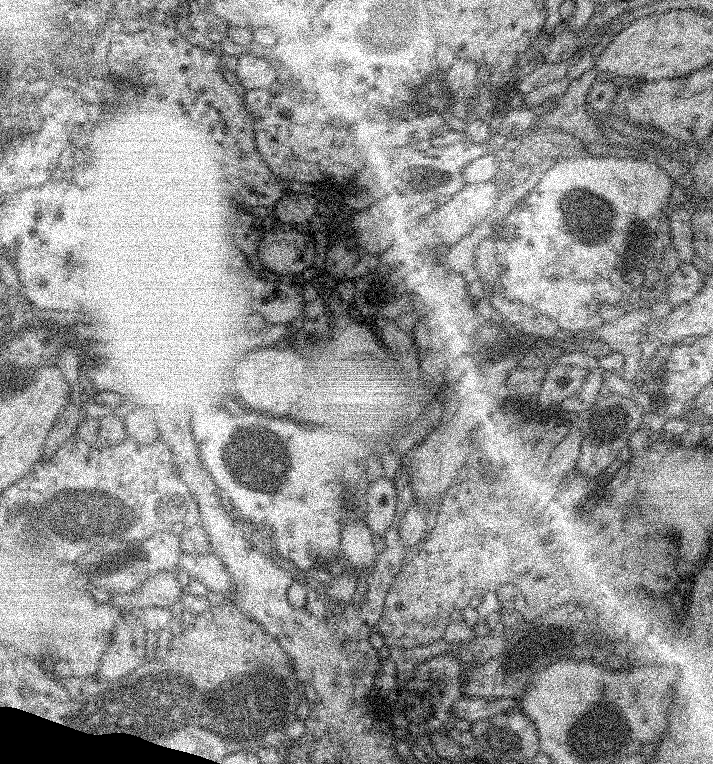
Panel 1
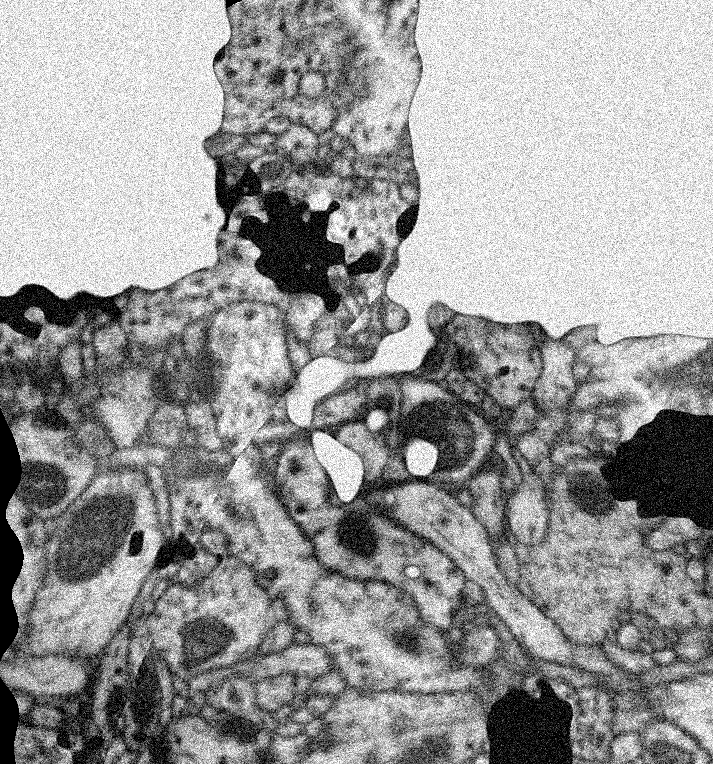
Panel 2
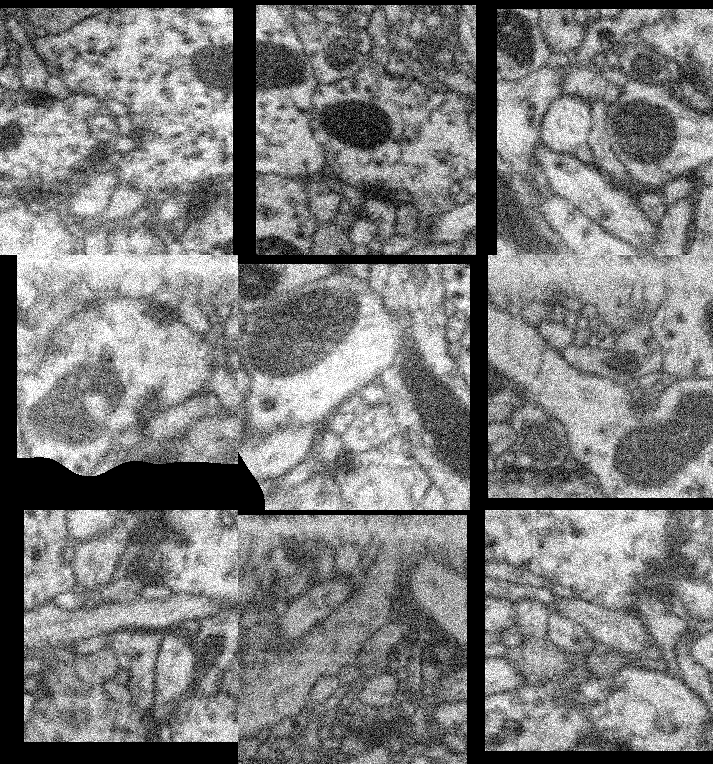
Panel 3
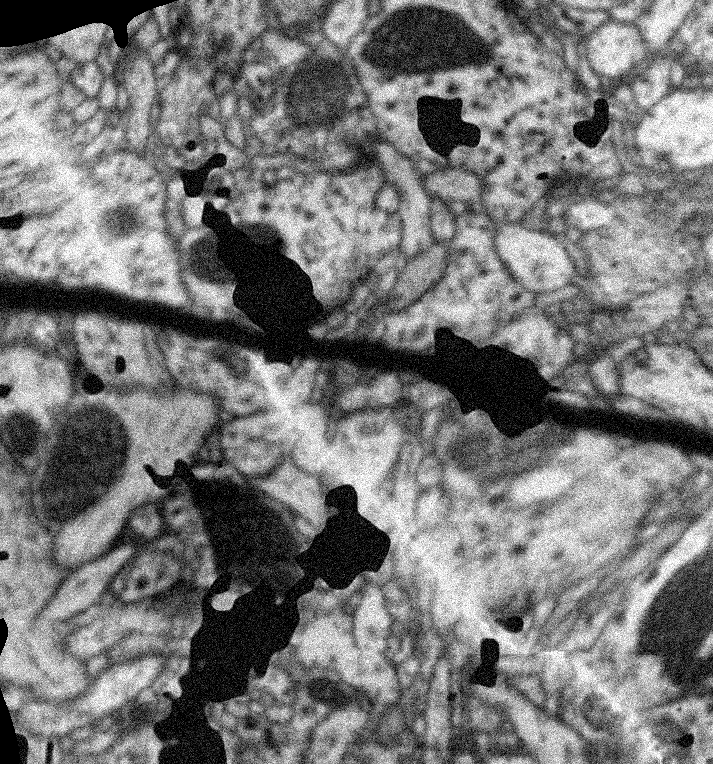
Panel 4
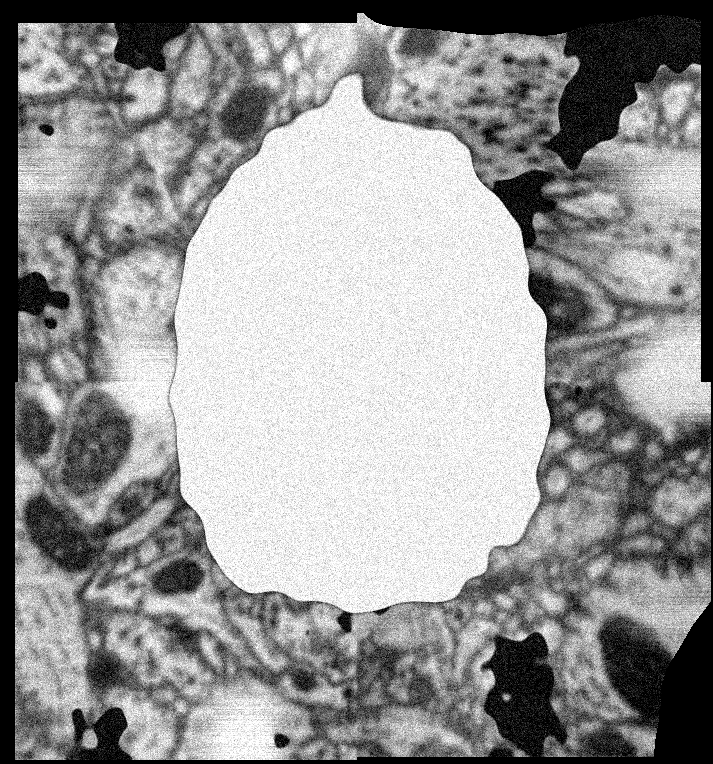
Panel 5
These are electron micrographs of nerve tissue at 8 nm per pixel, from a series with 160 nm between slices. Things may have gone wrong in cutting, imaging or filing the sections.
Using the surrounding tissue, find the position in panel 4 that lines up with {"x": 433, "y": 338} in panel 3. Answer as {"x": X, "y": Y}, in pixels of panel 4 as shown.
{"x": 199, "y": 444}

